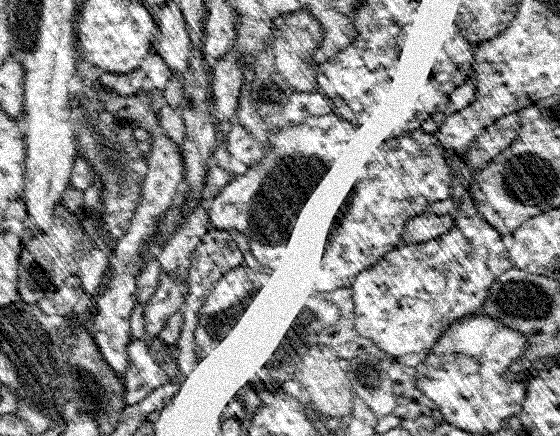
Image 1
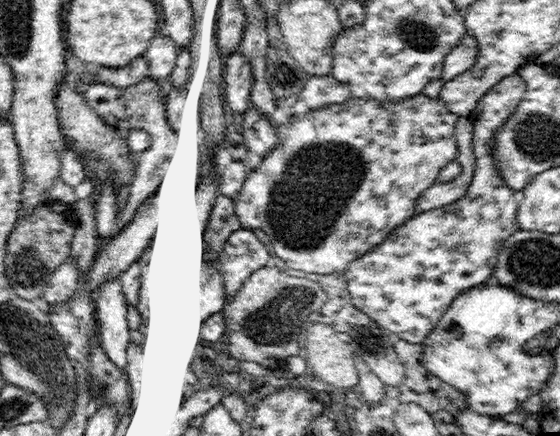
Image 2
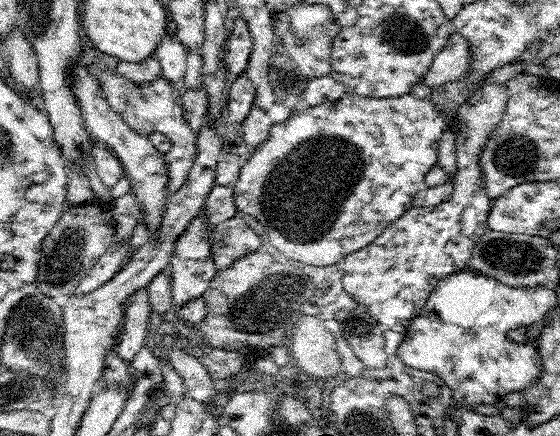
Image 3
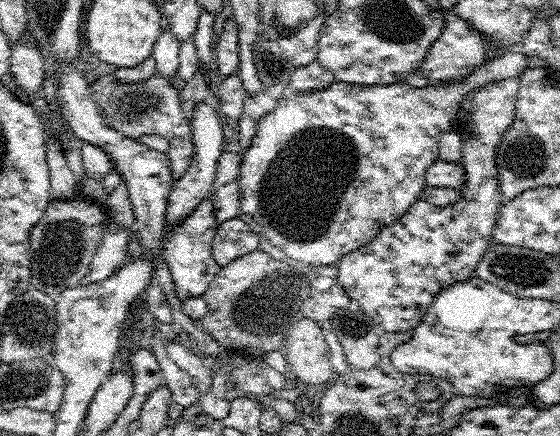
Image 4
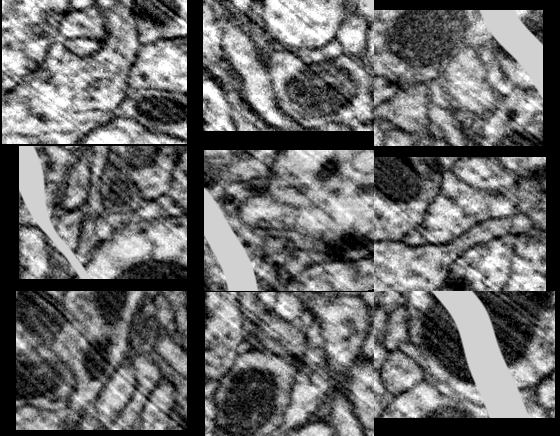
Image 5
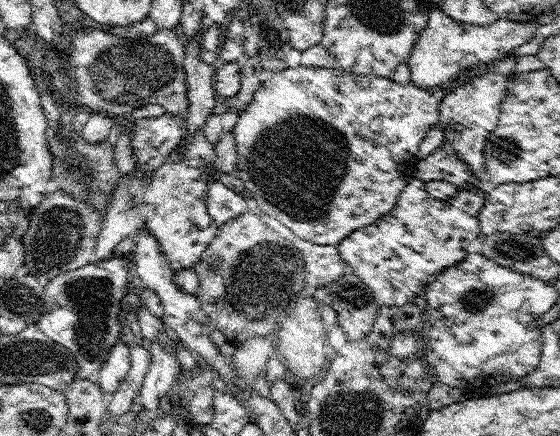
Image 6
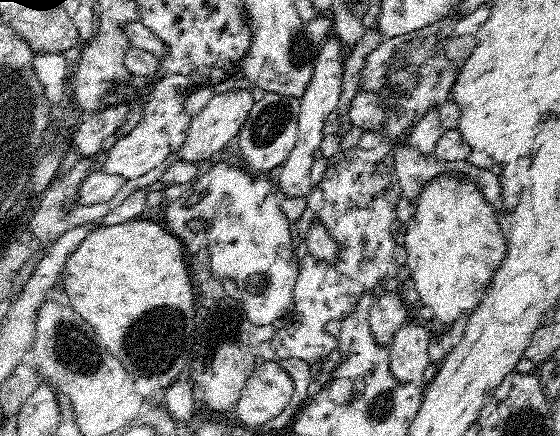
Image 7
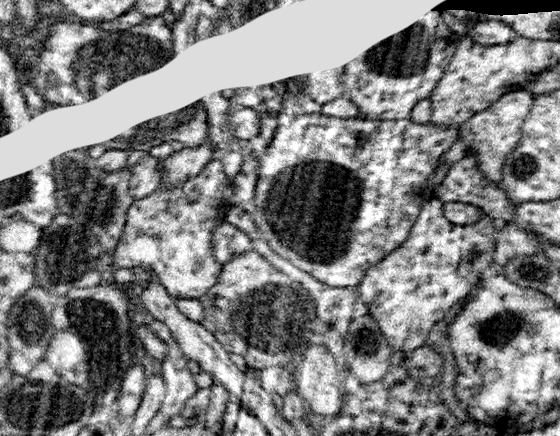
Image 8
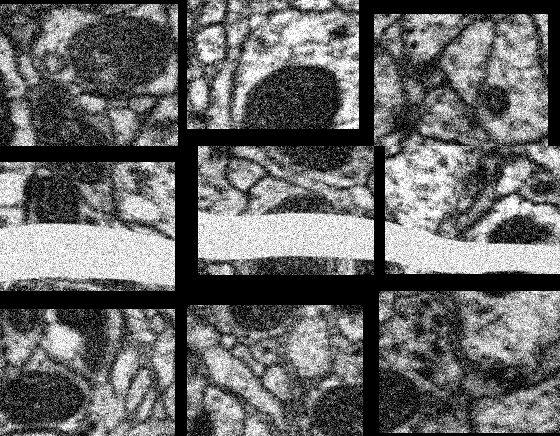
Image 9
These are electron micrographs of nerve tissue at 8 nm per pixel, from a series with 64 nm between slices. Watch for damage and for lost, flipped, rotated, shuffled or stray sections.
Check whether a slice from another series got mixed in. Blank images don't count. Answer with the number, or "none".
7

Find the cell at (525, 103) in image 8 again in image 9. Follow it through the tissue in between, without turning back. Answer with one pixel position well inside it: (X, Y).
(465, 62)

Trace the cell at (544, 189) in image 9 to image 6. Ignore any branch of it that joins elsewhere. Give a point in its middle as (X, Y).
(524, 253)

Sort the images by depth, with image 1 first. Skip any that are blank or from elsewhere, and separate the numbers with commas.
1, 2, 3, 4, 5, 6, 8, 9

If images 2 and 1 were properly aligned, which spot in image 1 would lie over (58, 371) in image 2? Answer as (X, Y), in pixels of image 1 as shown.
(46, 366)

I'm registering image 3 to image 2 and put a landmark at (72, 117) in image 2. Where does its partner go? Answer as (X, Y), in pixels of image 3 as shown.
(101, 116)

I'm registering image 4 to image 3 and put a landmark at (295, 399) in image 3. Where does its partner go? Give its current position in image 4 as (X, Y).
(289, 407)

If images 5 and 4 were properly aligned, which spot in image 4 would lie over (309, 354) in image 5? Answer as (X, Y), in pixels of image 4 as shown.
(119, 204)

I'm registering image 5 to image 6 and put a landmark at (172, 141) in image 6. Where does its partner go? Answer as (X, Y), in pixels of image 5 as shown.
(370, 323)

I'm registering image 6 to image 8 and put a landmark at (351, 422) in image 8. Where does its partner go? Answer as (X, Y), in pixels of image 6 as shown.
(336, 381)

